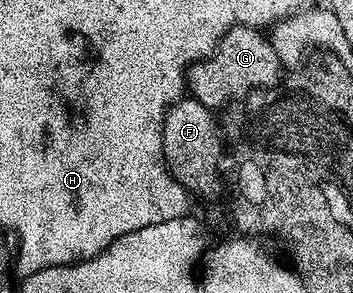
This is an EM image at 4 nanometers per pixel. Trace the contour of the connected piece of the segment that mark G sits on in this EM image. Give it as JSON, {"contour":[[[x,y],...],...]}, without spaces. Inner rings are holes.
{"contour":[[[236,25],[225,32],[225,38],[216,53],[189,66],[187,89],[199,103],[214,111],[220,111],[224,105],[237,100],[240,102],[254,91],[280,86],[281,73],[283,74],[281,60],[279,55],[275,55],[275,47],[268,36],[260,28]]]}

